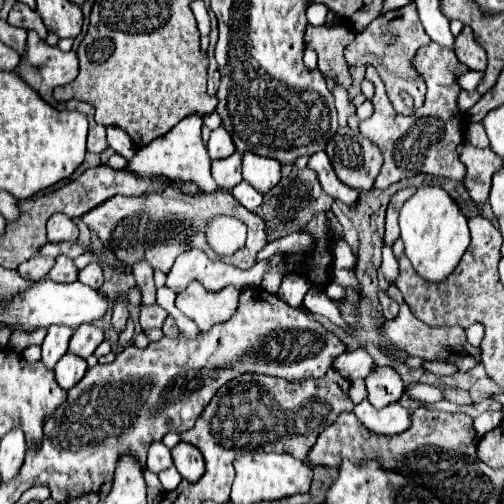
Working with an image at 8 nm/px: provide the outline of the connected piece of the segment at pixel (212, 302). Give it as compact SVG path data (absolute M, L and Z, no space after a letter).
M198 280L176 296L176 306L196 322L200 330L210 330L214 324L226 322L238 308L240 290L226 286L218 292L208 292Z

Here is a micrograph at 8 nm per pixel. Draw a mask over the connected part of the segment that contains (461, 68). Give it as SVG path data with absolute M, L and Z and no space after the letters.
M432 42L428 48L422 48L416 54L414 64L420 74L426 74L428 92L426 92L426 104L422 108L418 108L412 116L396 114L396 110L390 106L390 100L384 90L384 82L378 76L378 70L374 66L368 66L368 70L366 70L366 78L374 84L376 94L372 98L374 114L372 114L372 118L360 122L360 132L372 144L376 144L380 148L380 152L384 154L384 166L374 182L374 188L378 188L378 190L384 190L390 184L404 180L408 176L414 176L418 172L446 176L446 178L452 178L458 182L462 182L466 178L466 168L458 158L456 146L460 142L464 142L466 128L470 124L468 114L464 114L458 108L458 96L462 92L462 88L458 84L458 76L466 74L468 66L460 64L452 50L448 50L436 42Z

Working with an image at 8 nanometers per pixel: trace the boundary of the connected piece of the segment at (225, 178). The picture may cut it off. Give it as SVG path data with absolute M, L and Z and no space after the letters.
M240 152L222 158L222 160L212 160L212 176L216 180L216 184L222 190L232 190L238 182L242 182L242 174L240 174Z

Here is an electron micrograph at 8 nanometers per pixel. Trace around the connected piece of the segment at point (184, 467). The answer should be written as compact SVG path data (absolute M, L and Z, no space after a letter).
M178 442L172 448L172 458L174 458L174 466L178 468L180 476L188 482L198 482L204 476L204 456L202 452L188 442Z

